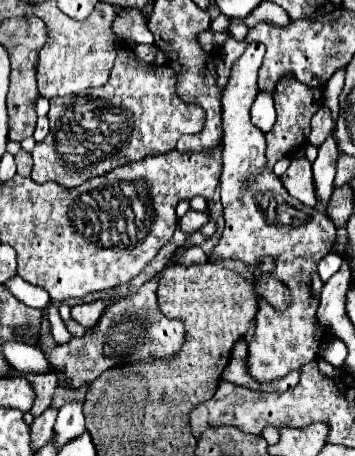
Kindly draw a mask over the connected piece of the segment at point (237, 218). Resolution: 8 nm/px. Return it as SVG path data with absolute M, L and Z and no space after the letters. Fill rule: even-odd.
M253 42L243 56L233 64L229 84L221 98L223 116L223 174L221 174L221 202L225 212L225 232L213 258L243 260L255 278L261 276L259 264L265 254L275 258L273 276L291 290L291 306L277 310L265 300L259 302L255 336L249 342L247 372L261 384L279 380L317 356L325 332L319 328L315 310L323 282L317 274L317 262L333 250L335 226L317 208L293 200L283 188L281 180L265 168L265 136L251 124L251 104L257 96L257 70L263 62L265 46Z

